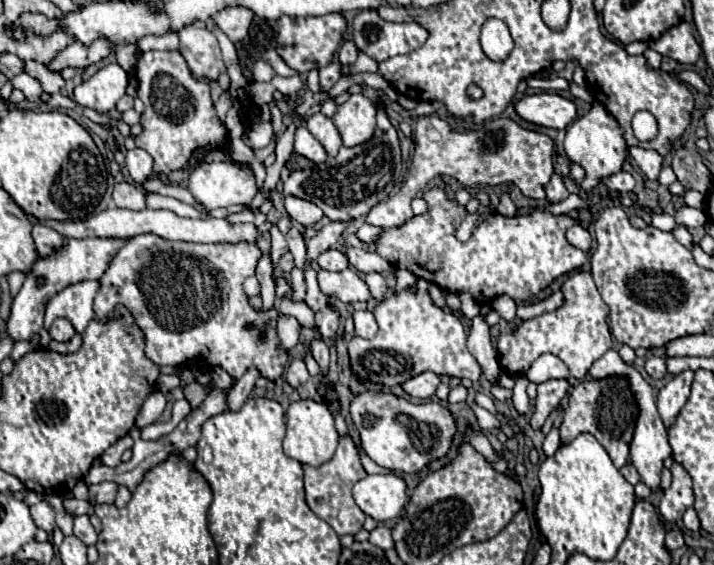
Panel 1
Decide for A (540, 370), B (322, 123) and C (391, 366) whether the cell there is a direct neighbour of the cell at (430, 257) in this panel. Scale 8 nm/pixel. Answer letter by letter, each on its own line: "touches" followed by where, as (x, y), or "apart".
A: apart
B: apart
C: touches (425, 279)

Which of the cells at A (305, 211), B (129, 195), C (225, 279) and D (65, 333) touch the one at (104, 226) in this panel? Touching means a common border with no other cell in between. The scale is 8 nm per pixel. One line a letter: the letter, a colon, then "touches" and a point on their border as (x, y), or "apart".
A: apart
B: touches (128, 208)
C: touches (192, 241)
D: apart

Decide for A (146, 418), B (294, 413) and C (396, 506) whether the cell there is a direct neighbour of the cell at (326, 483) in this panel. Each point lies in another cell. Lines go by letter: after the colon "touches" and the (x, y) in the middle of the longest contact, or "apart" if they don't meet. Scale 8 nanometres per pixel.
A: apart
B: touches (325, 462)
C: touches (353, 496)

